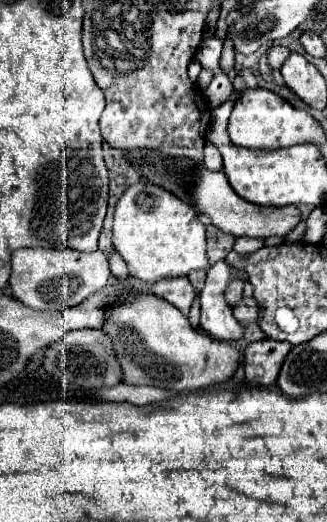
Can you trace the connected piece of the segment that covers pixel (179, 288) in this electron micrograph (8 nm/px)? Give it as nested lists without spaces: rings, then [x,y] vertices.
[[[177,277],[177,279],[163,279],[151,287],[155,295],[161,295],[165,301],[173,303],[183,315],[189,315],[189,309],[195,301],[195,289],[189,283],[187,277]]]

